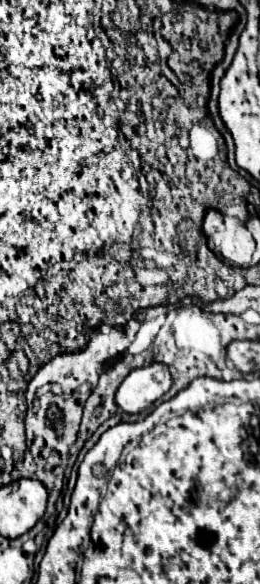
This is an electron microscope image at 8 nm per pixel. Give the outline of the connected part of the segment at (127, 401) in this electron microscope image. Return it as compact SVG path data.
M152 363L150 367L140 367L138 371L132 371L124 381L122 385L118 387L116 391L116 405L124 411L124 413L130 413L130 415L140 415L144 413L154 401L158 401L172 385L172 377L170 377L170 371L166 365L162 363Z

